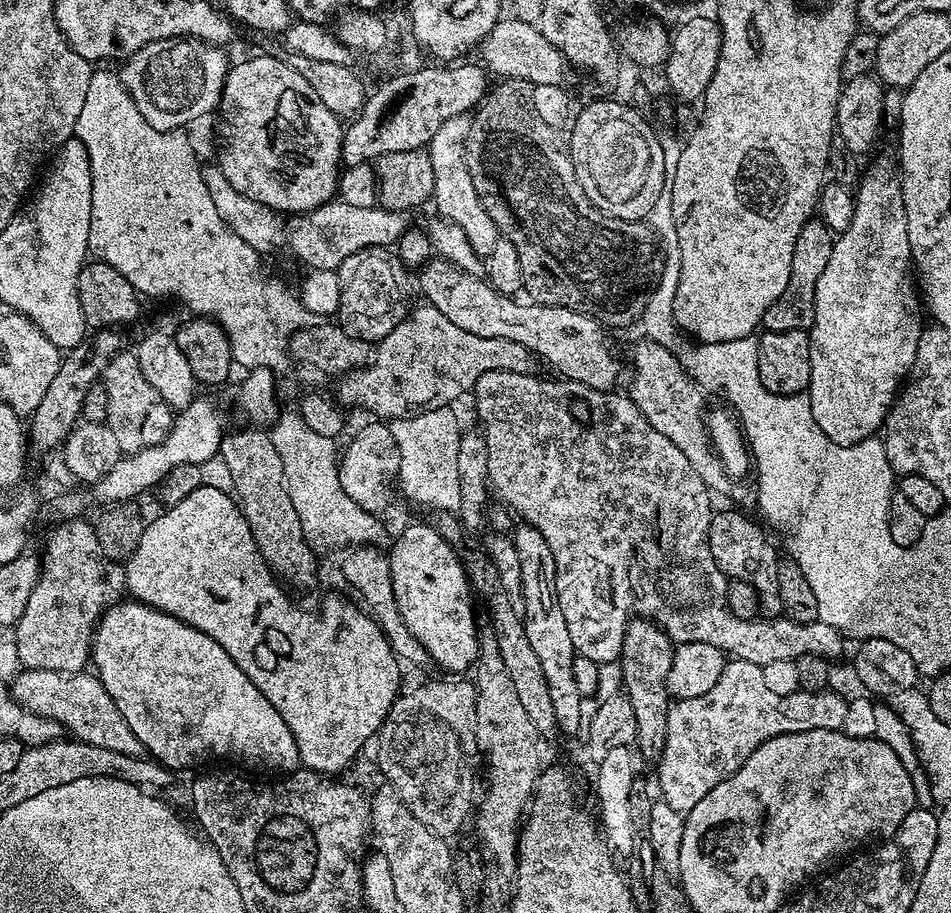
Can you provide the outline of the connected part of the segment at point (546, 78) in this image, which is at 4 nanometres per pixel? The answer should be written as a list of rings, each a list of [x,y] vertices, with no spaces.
[[[513,16],[497,20],[495,26],[491,28],[490,34],[482,39],[478,52],[482,54],[481,61],[485,64],[487,71],[494,76],[498,74],[497,77],[500,78],[530,81],[532,85],[560,85],[567,81],[568,63],[564,55],[556,47],[550,45],[550,42],[547,42],[536,24],[522,22]]]

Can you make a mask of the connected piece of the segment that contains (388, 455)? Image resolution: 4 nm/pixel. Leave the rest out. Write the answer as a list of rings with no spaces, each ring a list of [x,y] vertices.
[[[370,420],[353,436],[345,450],[343,447],[338,463],[339,480],[347,496],[367,512],[383,513],[392,498],[392,484],[394,488],[400,465],[398,447],[389,425]]]

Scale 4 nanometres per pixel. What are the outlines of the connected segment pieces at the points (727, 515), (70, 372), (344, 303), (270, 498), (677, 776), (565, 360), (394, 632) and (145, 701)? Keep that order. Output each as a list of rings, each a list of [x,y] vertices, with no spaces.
[[[717,511],[713,515],[708,531],[710,554],[714,554],[714,562],[724,571],[725,576],[754,586],[754,590],[760,595],[760,612],[765,617],[776,618],[782,612],[776,565],[778,553],[775,546],[768,541],[769,533],[759,523],[757,524],[740,512]]]
[[[97,328],[89,331],[82,343],[63,353],[58,374],[54,374],[46,394],[42,394],[42,402],[30,413],[30,420],[26,428],[26,436],[40,452],[48,452],[51,448],[59,449],[69,432],[76,427],[81,419],[82,398],[86,398],[86,390],[94,386],[104,375],[110,358],[114,358],[125,347],[121,333],[114,328]]]
[[[387,247],[363,248],[354,254],[350,254],[339,268],[335,269],[338,281],[338,299],[340,298],[340,317],[338,323],[346,334],[350,334],[359,340],[369,342],[379,342],[384,339],[394,326],[398,326],[402,321],[408,319],[410,305],[413,303],[412,292],[414,296],[414,280],[410,277],[409,269],[393,254]]]
[[[247,427],[237,432],[229,431],[220,443],[218,455],[230,469],[232,492],[272,575],[289,589],[312,588],[316,584],[317,553],[304,539],[304,527],[298,518],[298,510],[294,510],[294,502],[290,502],[282,458],[278,458],[272,437],[263,427]]]
[[[735,658],[725,663],[718,682],[698,698],[677,700],[669,707],[666,718],[666,742],[658,761],[656,776],[660,779],[659,795],[674,810],[687,814],[726,778],[730,778],[743,766],[746,758],[758,750],[770,738],[782,734],[798,734],[806,730],[840,730],[846,722],[848,700],[833,690],[823,692],[799,691],[794,694],[773,694],[762,678],[761,665]]]
[[[433,258],[419,269],[418,275],[419,295],[421,292],[431,308],[450,318],[450,322],[461,330],[478,334],[478,338],[506,338],[518,342],[539,359],[541,356],[550,367],[557,368],[560,371],[557,373],[565,380],[582,382],[603,392],[613,391],[617,387],[620,360],[612,349],[609,329],[595,316],[559,308],[557,304],[523,304],[512,296],[503,296],[499,287],[454,266],[449,260]]]
[[[356,546],[347,553],[344,560],[344,580],[361,596],[363,607],[366,609],[372,621],[380,627],[382,634],[390,642],[397,660],[408,664],[429,663],[428,651],[421,646],[418,638],[410,634],[406,622],[402,622],[402,614],[398,612],[398,606],[394,602],[394,582],[390,578],[390,562],[387,555],[376,546]]]
[[[124,598],[121,604],[116,604],[113,608],[112,605],[105,607],[96,631],[92,633],[90,664],[91,667],[96,667],[93,668],[95,675],[100,677],[104,689],[110,694],[114,706],[118,708],[118,714],[122,714],[126,726],[130,728],[134,738],[138,738],[138,742],[142,742],[145,753],[168,769],[192,768],[195,764],[202,763],[203,760],[212,759],[233,760],[234,763],[245,764],[248,768],[265,768],[268,774],[291,774],[301,767],[298,744],[294,742],[294,734],[290,734],[290,726],[286,726],[286,722],[282,722],[282,714],[278,714],[278,710],[274,710],[274,706],[270,706],[270,698],[266,698],[266,694],[262,694],[262,690],[258,690],[258,686],[254,686],[254,682],[250,682],[250,678],[246,678],[246,674],[242,674],[242,666],[238,666],[238,662],[234,662],[234,658],[230,658],[230,654],[226,654],[226,650],[222,650],[222,646],[218,646],[218,642],[214,642],[212,636],[202,634],[202,630],[192,628],[186,622],[182,622],[170,614],[159,612],[149,604],[142,604],[131,598]]]

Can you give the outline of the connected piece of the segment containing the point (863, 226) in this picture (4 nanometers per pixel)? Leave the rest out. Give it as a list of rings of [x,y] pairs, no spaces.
[[[880,156],[872,164],[872,169],[865,171],[855,189],[856,205],[854,206],[854,219],[850,222],[850,230],[839,233],[831,245],[829,261],[826,262],[826,270],[822,270],[822,278],[818,278],[818,286],[814,290],[814,322],[808,332],[810,338],[810,382],[806,389],[806,395],[810,402],[810,410],[814,414],[814,422],[836,444],[857,444],[863,440],[871,440],[884,427],[884,420],[892,409],[892,401],[896,399],[908,371],[912,368],[914,354],[918,354],[918,338],[926,327],[925,321],[920,321],[922,316],[922,300],[918,295],[917,285],[914,283],[914,265],[912,251],[910,250],[910,234],[906,230],[906,210],[902,198],[902,186],[897,172],[898,164],[895,159],[888,156]]]

